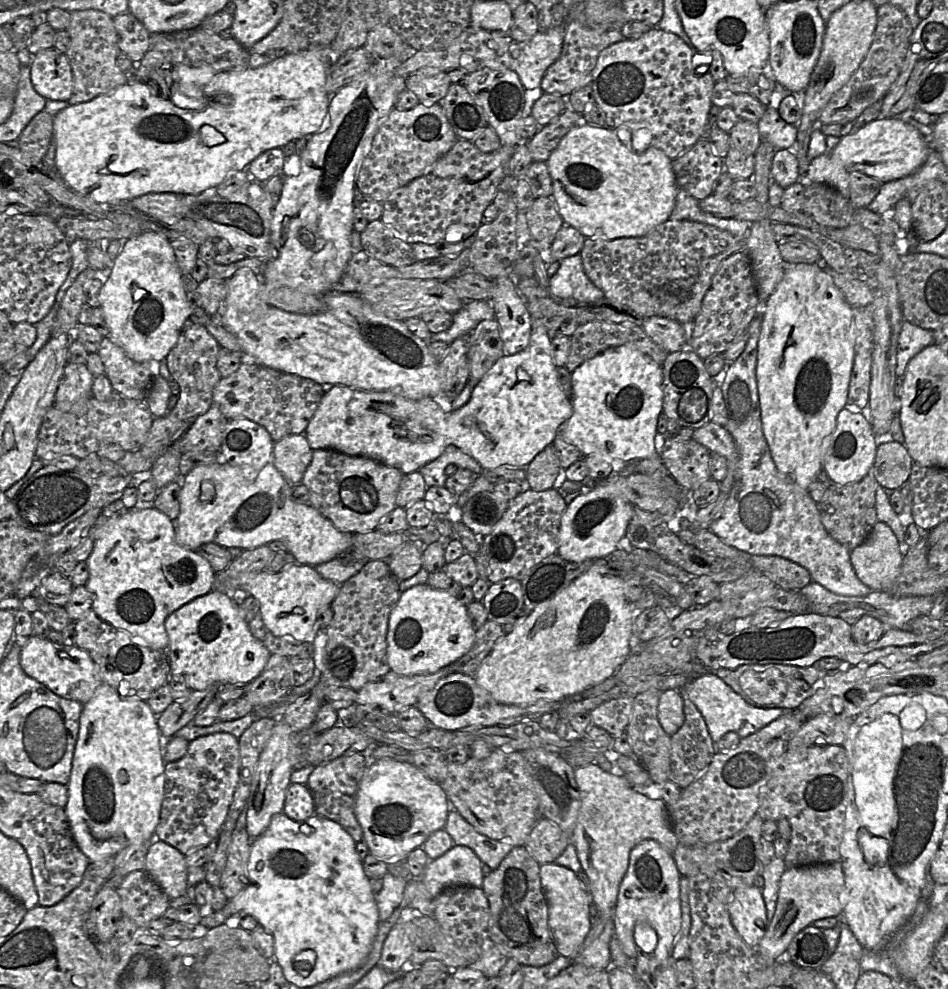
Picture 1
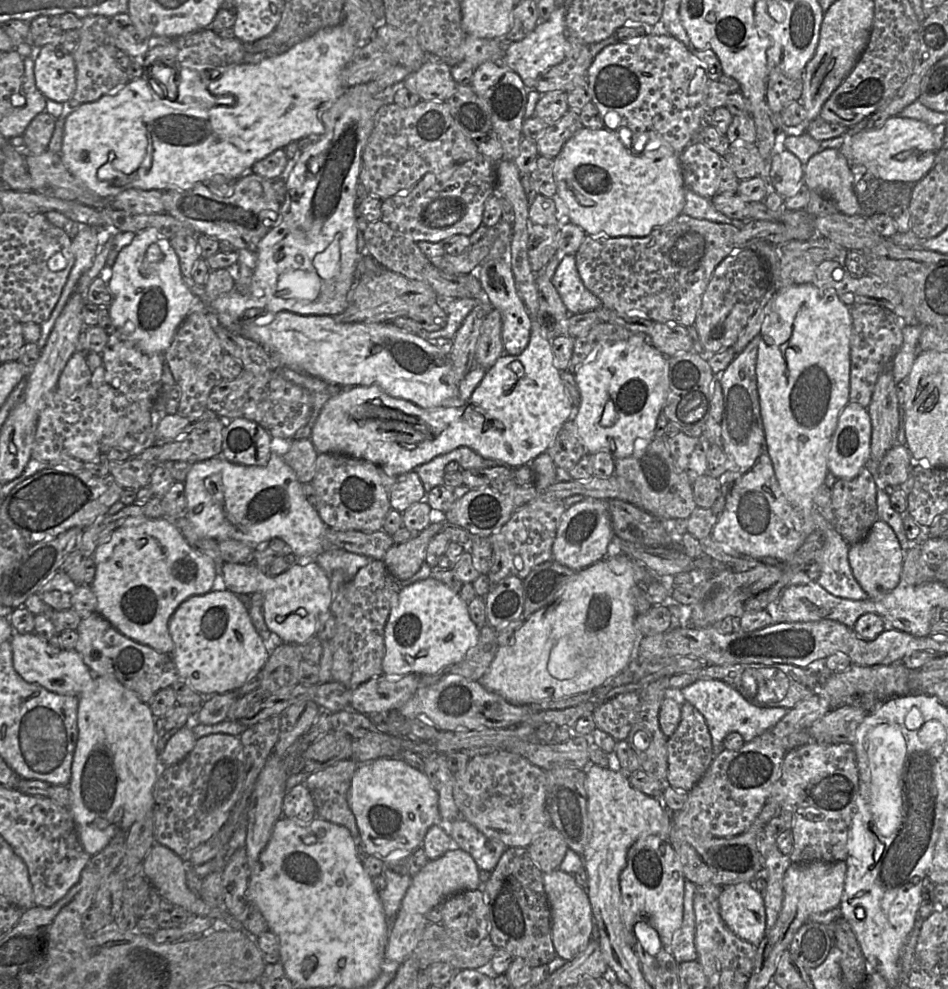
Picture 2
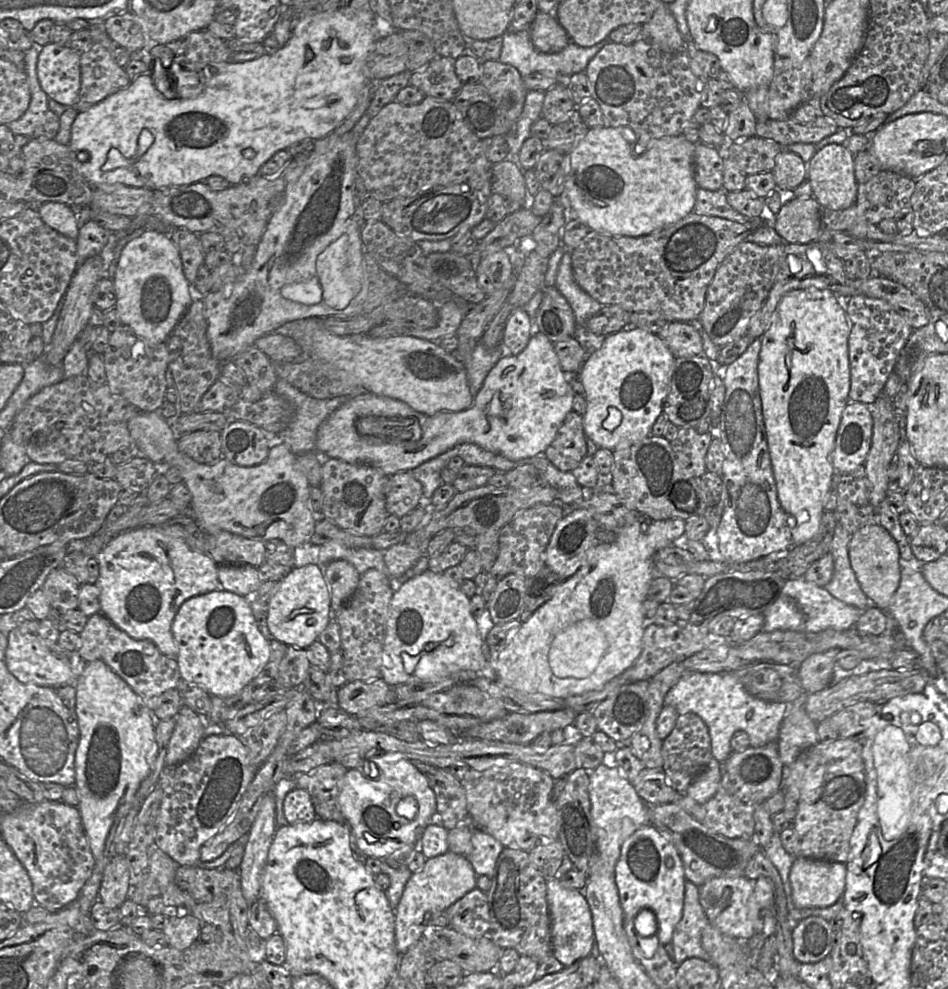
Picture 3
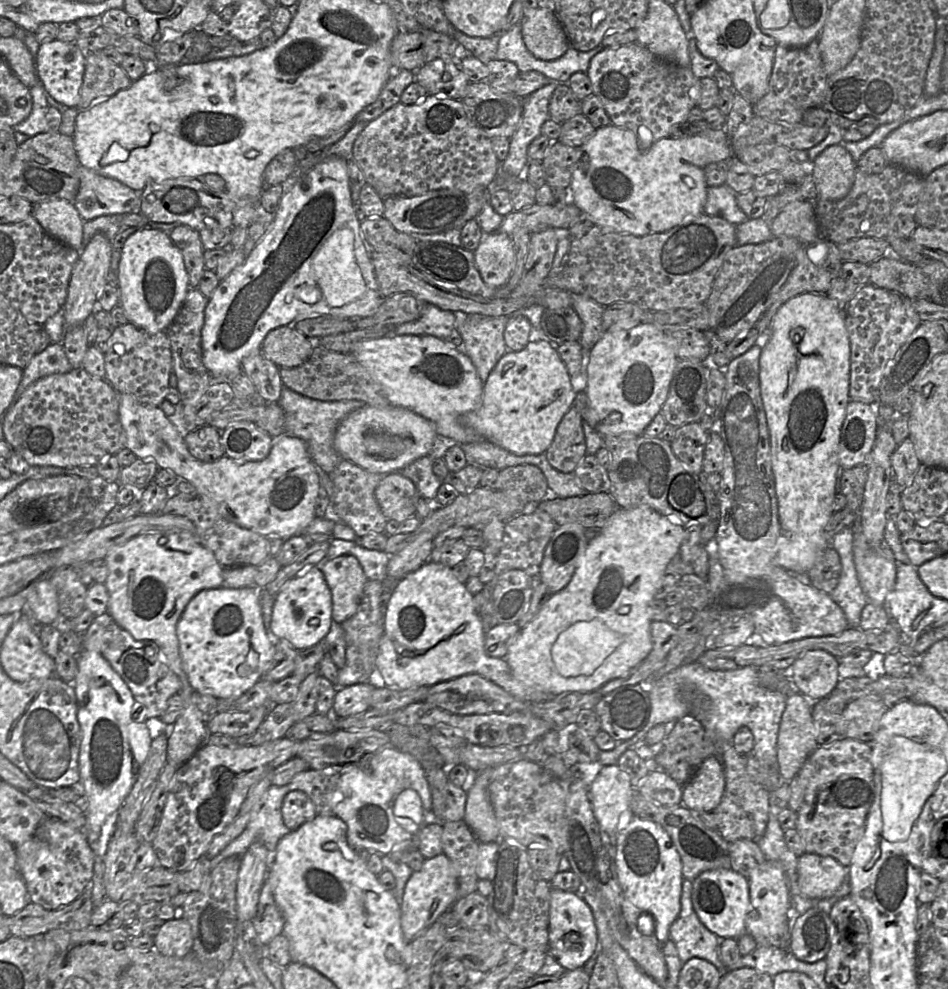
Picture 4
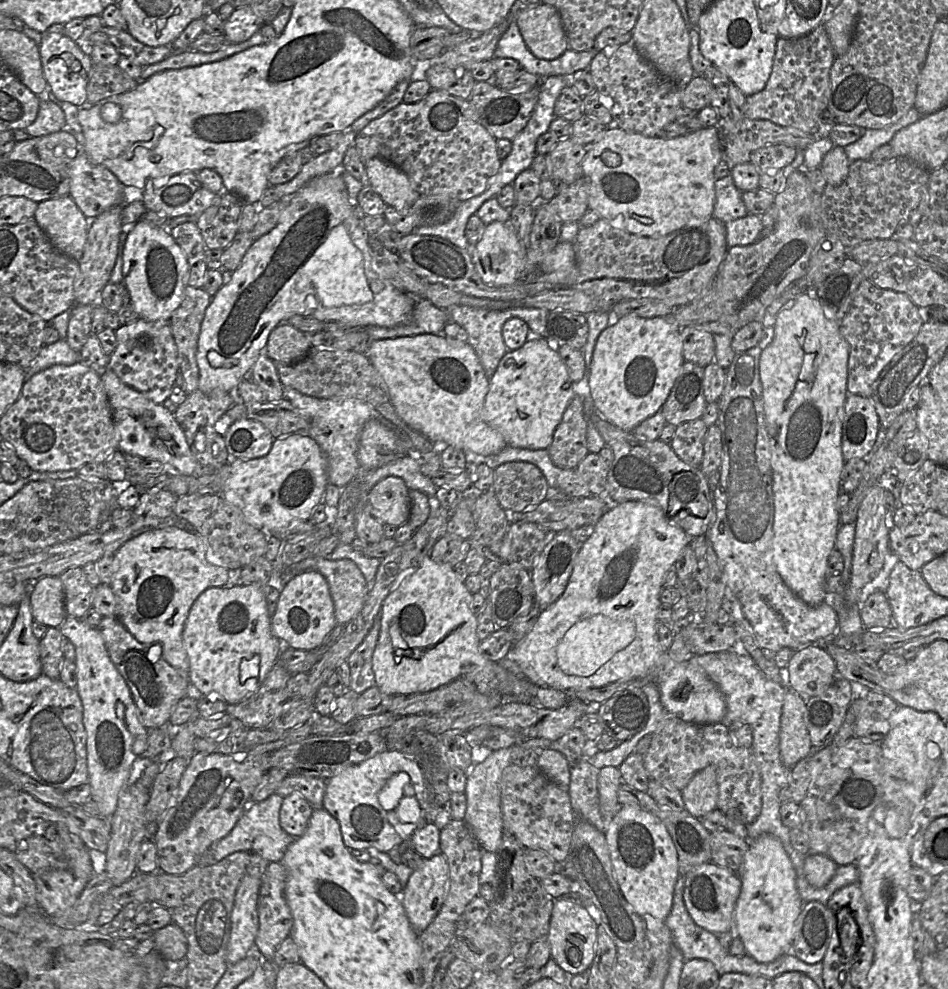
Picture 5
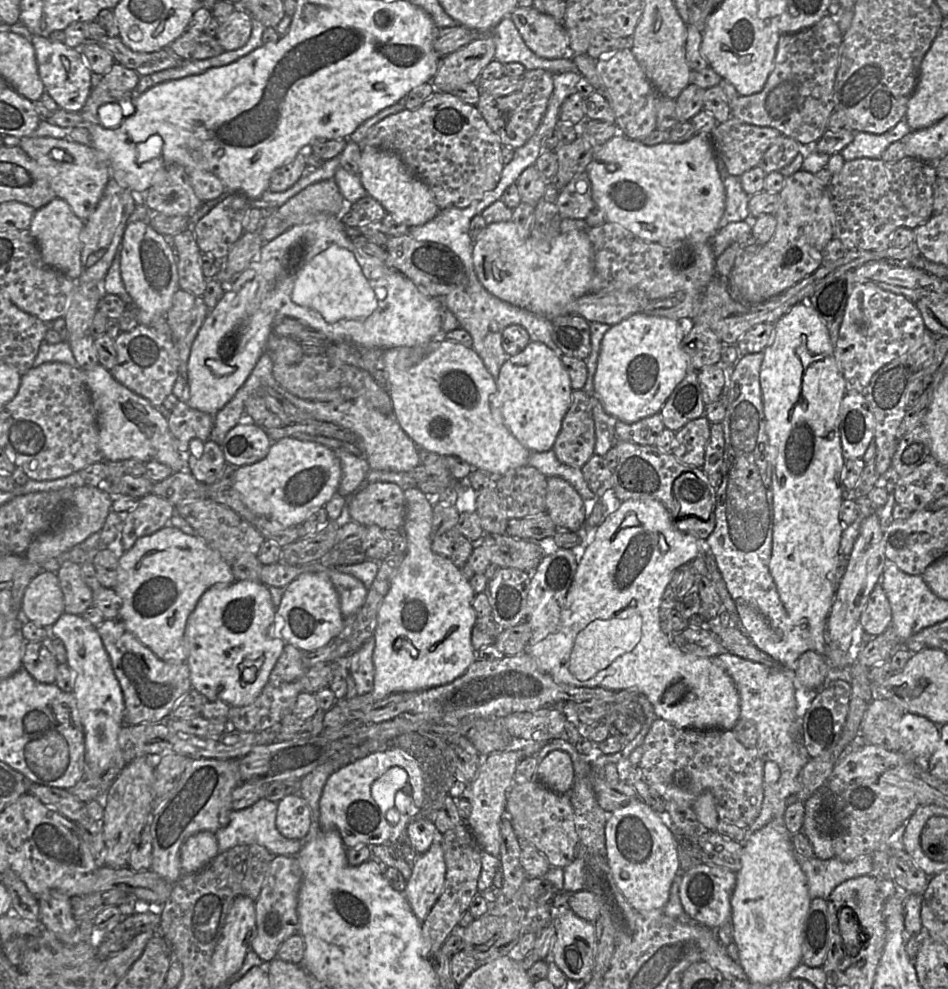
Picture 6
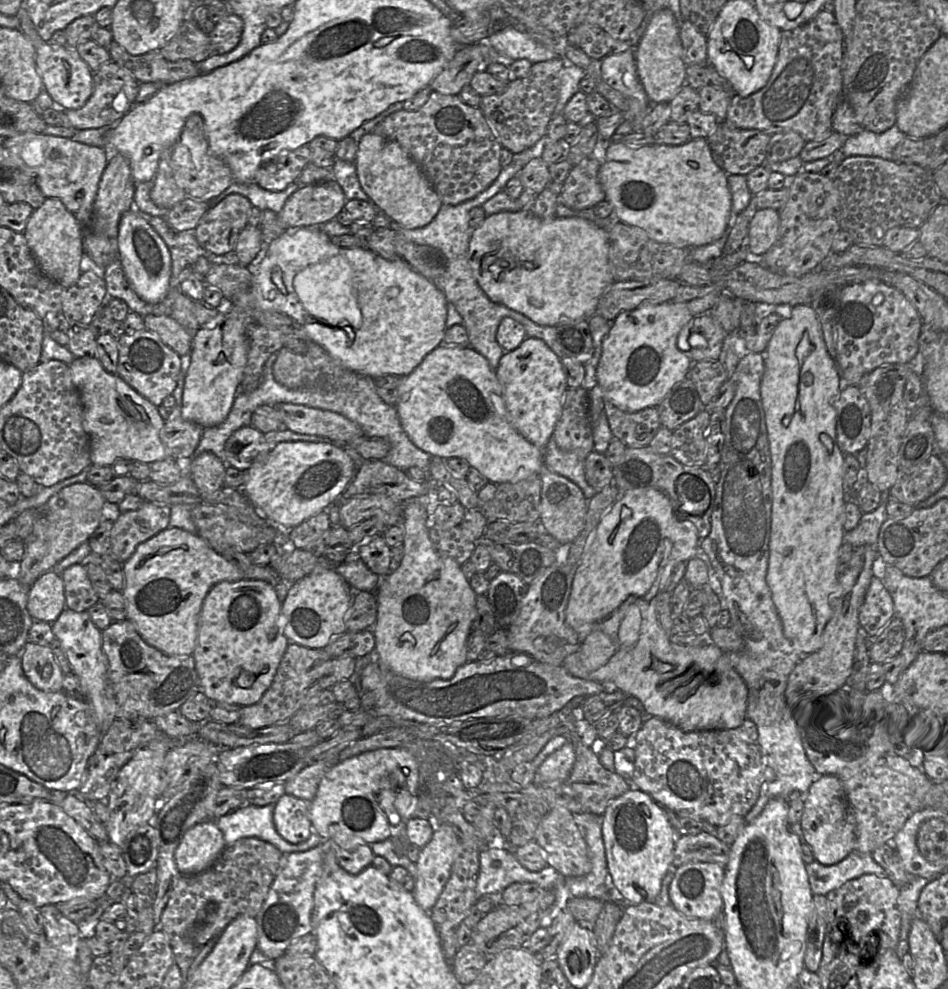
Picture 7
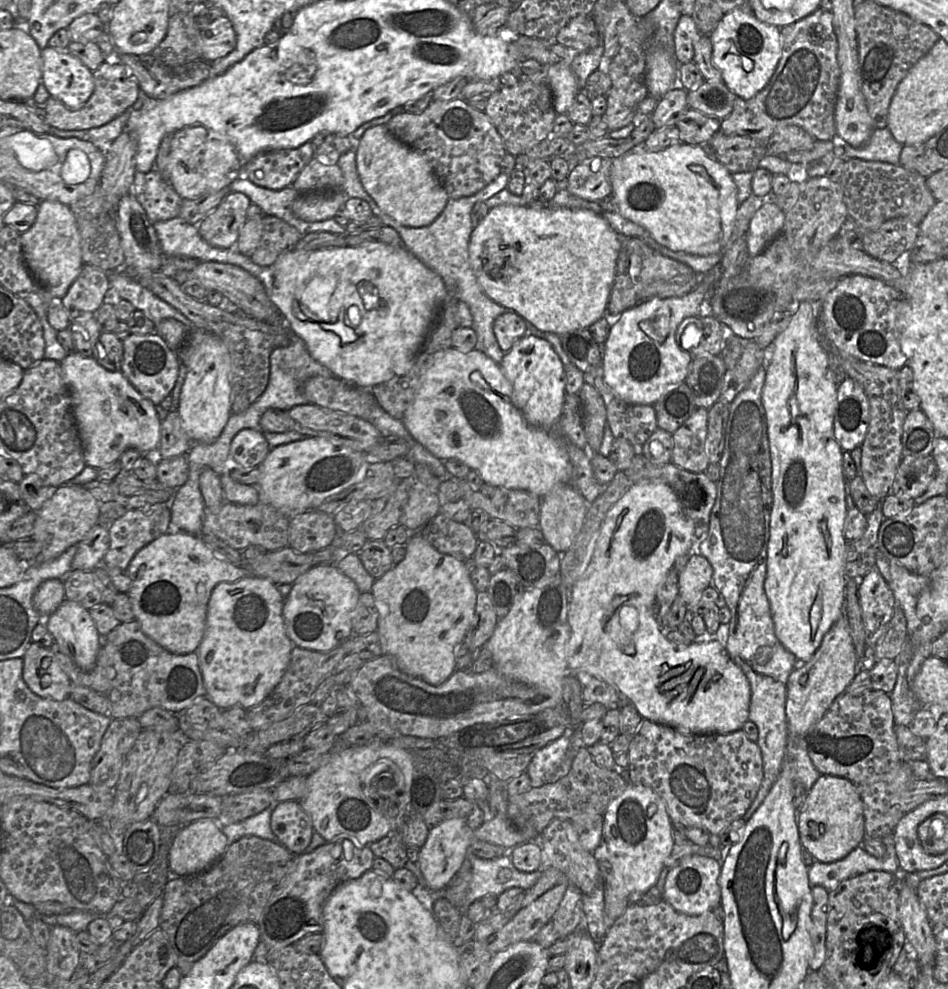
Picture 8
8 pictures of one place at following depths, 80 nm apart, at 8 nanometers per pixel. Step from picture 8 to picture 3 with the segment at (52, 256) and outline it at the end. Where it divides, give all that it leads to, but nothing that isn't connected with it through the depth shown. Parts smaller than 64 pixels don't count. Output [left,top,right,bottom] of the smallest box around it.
[37,202,79,240]

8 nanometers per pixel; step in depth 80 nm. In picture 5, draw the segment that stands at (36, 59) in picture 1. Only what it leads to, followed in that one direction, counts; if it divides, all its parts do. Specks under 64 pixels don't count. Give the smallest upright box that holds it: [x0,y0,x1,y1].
[38,33,92,108]

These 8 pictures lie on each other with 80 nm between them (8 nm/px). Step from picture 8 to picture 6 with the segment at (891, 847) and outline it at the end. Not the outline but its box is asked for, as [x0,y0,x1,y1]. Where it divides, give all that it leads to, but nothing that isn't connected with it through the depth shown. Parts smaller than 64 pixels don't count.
[795,852,873,900]

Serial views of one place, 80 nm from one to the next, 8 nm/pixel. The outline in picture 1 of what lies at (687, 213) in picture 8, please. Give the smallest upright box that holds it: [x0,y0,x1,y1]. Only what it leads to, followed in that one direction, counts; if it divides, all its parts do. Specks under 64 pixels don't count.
[546,124,677,239]

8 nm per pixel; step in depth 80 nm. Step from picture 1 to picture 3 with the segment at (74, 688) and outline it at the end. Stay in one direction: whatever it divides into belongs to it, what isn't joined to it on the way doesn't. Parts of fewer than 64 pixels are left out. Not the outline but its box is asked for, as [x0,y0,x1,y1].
[5,628,80,687]

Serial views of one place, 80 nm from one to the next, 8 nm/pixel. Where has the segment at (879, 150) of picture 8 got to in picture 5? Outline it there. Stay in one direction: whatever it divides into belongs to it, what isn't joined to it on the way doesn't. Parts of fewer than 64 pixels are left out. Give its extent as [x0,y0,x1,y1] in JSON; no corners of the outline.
[844,107,922,163]

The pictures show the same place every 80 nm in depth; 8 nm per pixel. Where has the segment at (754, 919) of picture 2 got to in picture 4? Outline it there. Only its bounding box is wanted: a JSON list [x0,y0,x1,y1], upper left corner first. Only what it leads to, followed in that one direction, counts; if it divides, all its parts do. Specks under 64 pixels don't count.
[692,868,750,939]

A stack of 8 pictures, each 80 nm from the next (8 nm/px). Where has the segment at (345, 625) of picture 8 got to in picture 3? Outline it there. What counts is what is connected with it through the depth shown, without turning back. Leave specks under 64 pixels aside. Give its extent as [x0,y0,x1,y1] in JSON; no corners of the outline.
[267,564,332,648]

